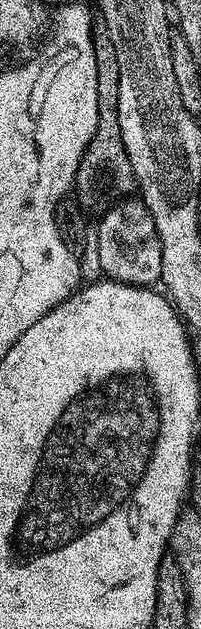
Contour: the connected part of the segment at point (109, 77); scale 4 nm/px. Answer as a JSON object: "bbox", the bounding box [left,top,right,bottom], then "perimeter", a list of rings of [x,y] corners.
{"bbox":[75,33,137,212],"perimeter":[[[94,33],[92,40],[93,55],[97,65],[95,88],[99,92],[97,127],[93,131],[77,169],[75,194],[77,190],[77,198],[83,205],[101,212],[110,204],[130,197],[137,190],[137,177],[131,168],[131,156],[127,156],[127,148],[123,144],[123,136],[119,130],[119,112],[117,111],[119,60],[115,60],[115,48],[108,34]]]}

